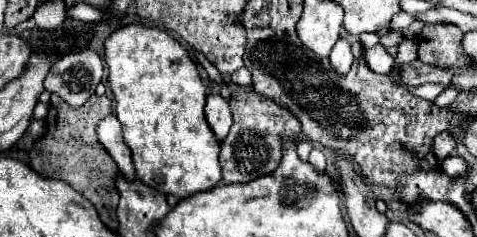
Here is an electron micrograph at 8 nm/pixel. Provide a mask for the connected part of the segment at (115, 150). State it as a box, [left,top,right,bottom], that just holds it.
[98,113,134,179]

